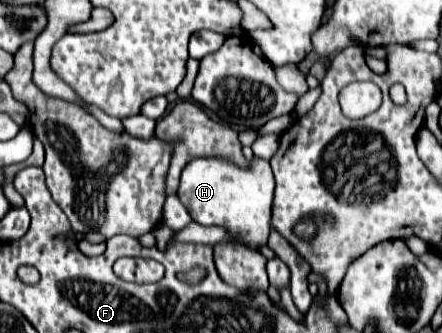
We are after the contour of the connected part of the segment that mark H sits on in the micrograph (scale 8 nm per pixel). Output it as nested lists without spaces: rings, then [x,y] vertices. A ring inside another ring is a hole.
[[[196,158],[182,170],[178,198],[190,212],[194,222],[202,226],[226,226],[250,248],[266,244],[268,240],[274,176],[266,160],[254,158],[252,170],[240,170],[238,166],[228,166],[228,162],[220,158]]]

